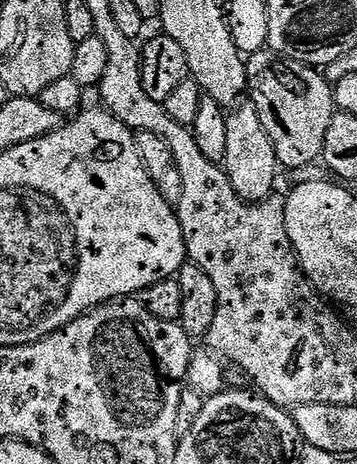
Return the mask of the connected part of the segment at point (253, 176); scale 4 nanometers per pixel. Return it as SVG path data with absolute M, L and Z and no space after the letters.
M240 102L227 113L226 119L226 150L222 167L228 175L230 186L243 200L259 202L271 197L272 183L276 180L278 163L275 147L271 145L262 122L259 121L258 110L251 102Z

